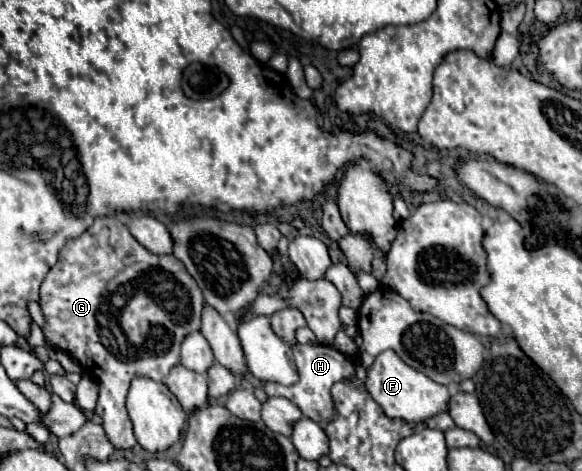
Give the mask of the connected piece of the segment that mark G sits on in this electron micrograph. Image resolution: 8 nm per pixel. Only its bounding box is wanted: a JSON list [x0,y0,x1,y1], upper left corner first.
[40,216,206,448]

